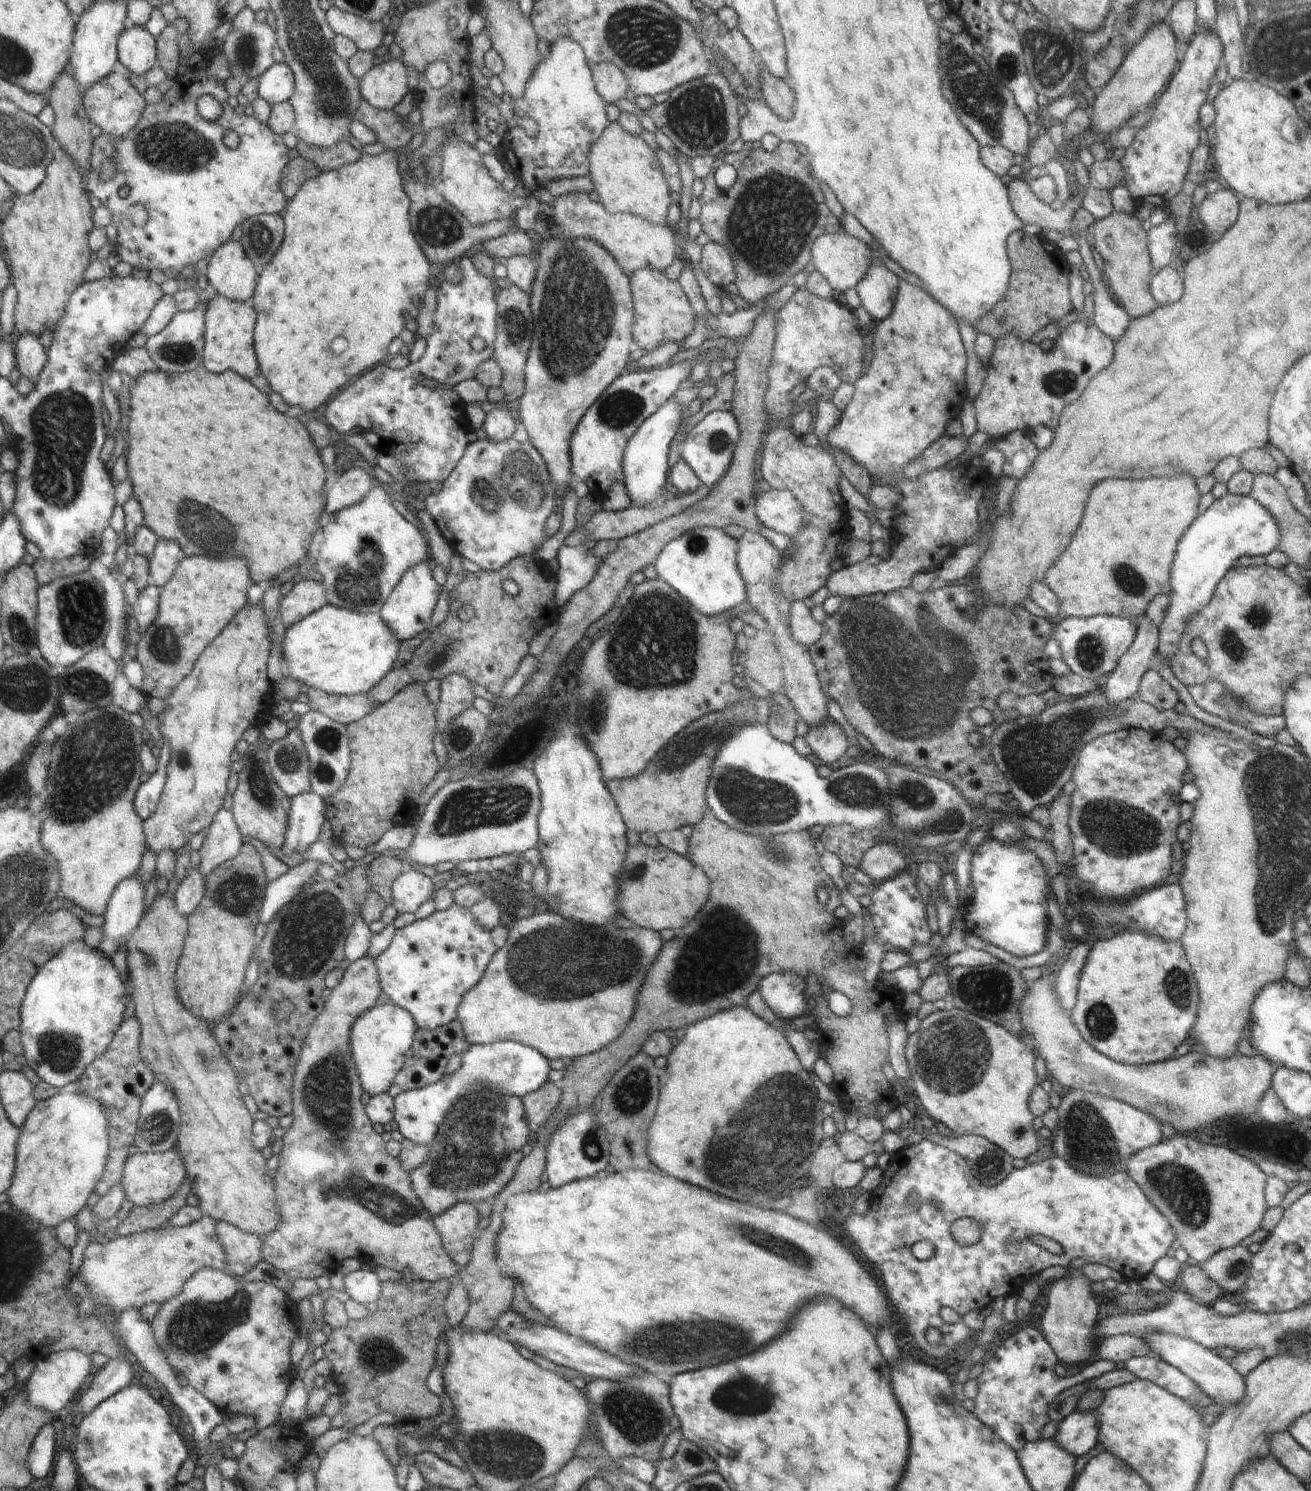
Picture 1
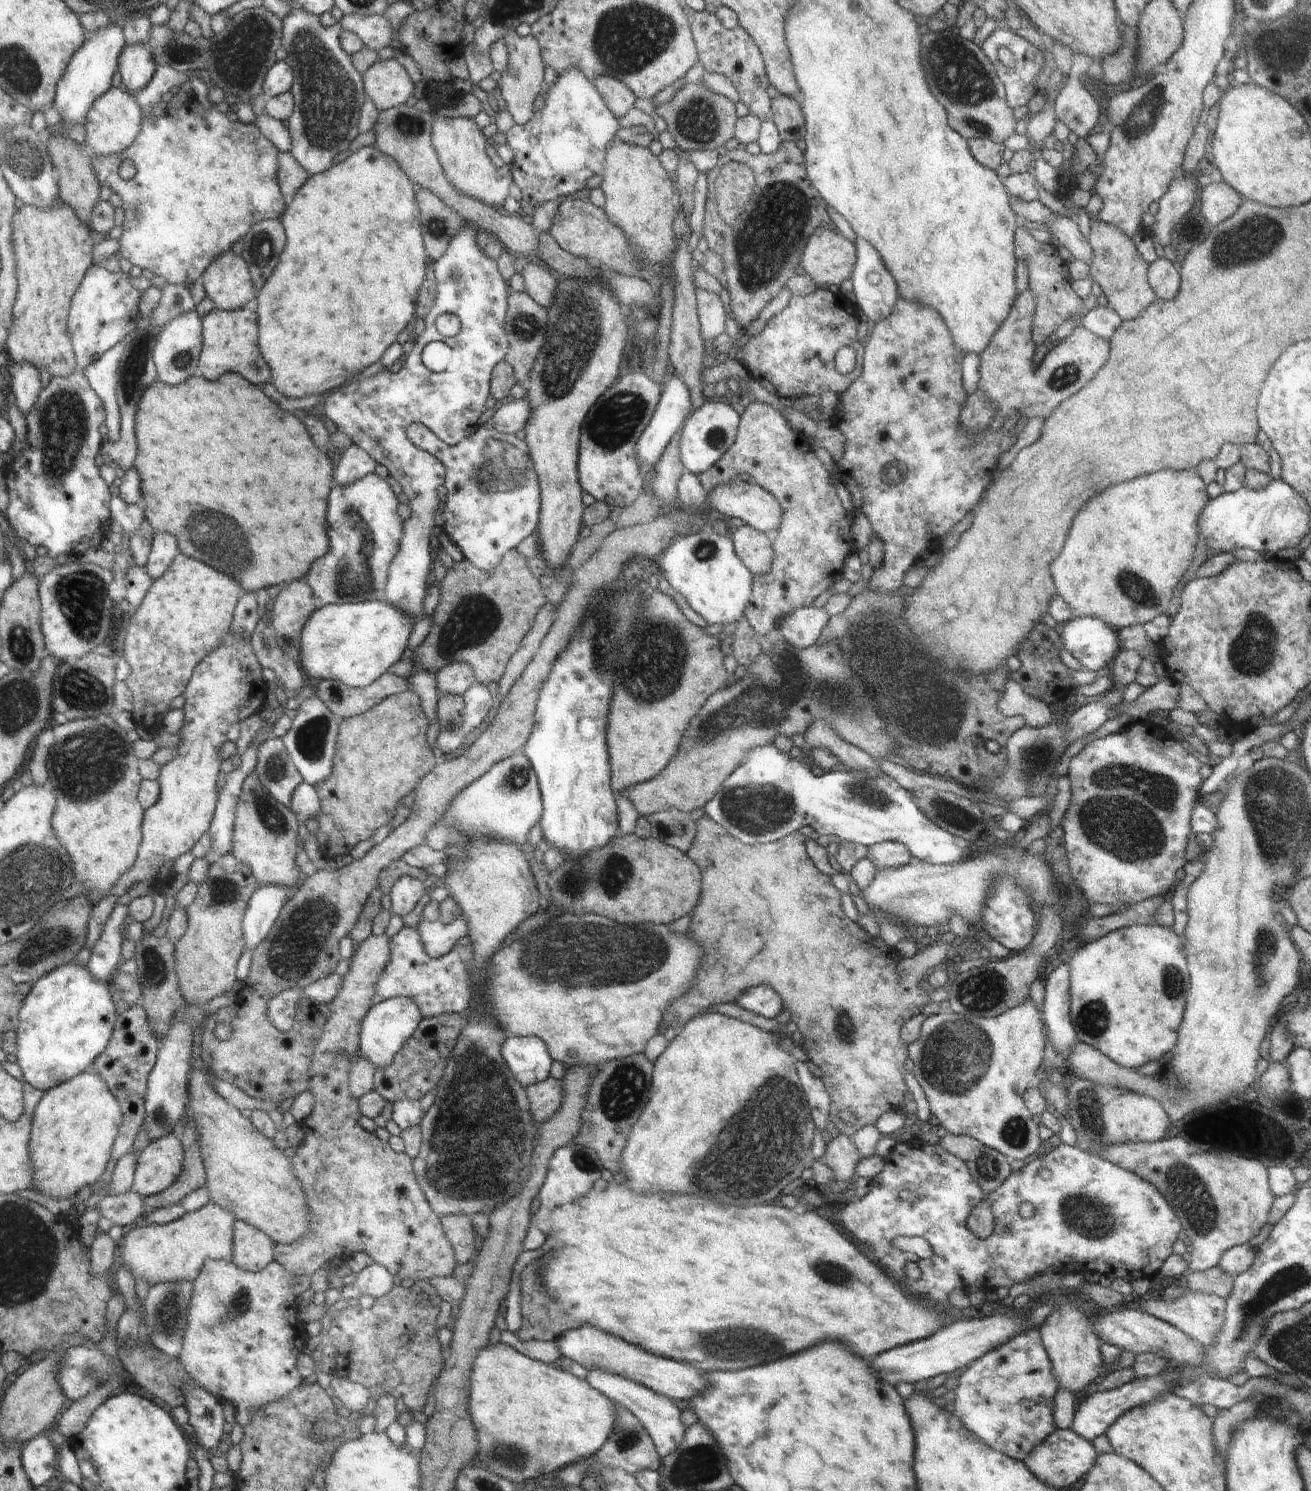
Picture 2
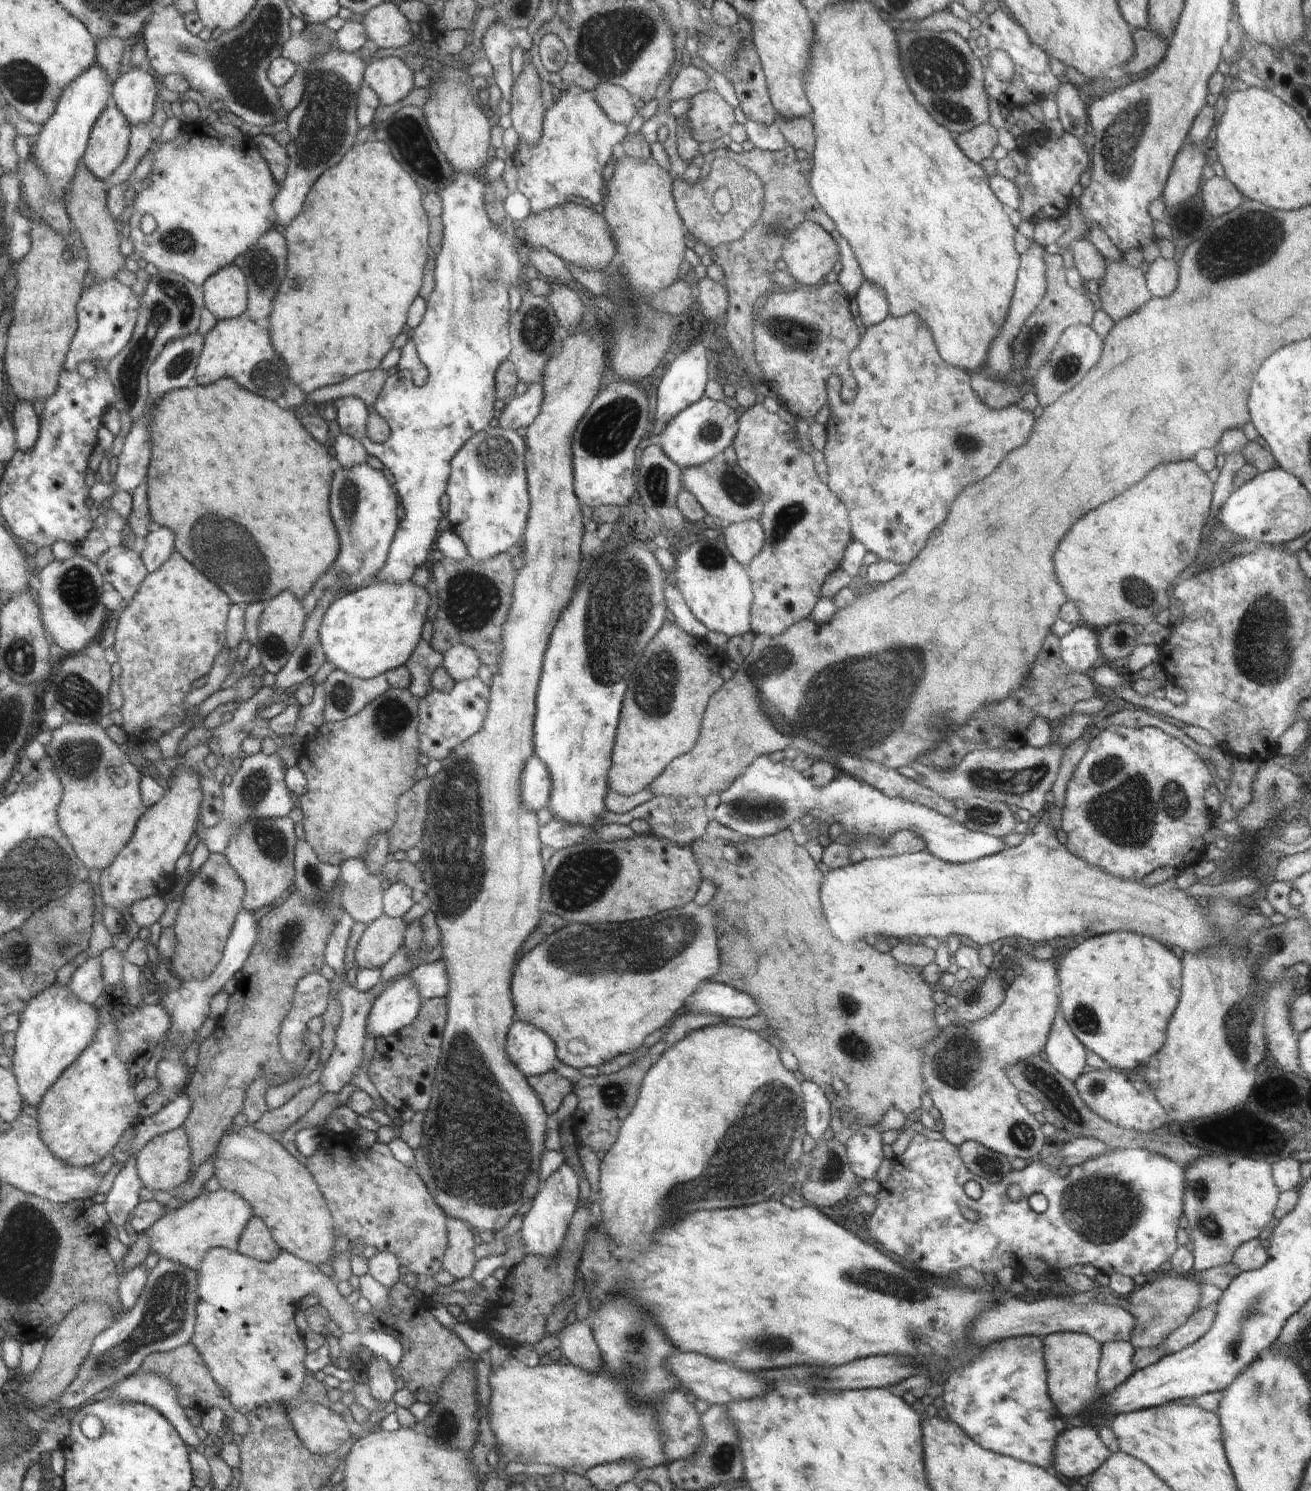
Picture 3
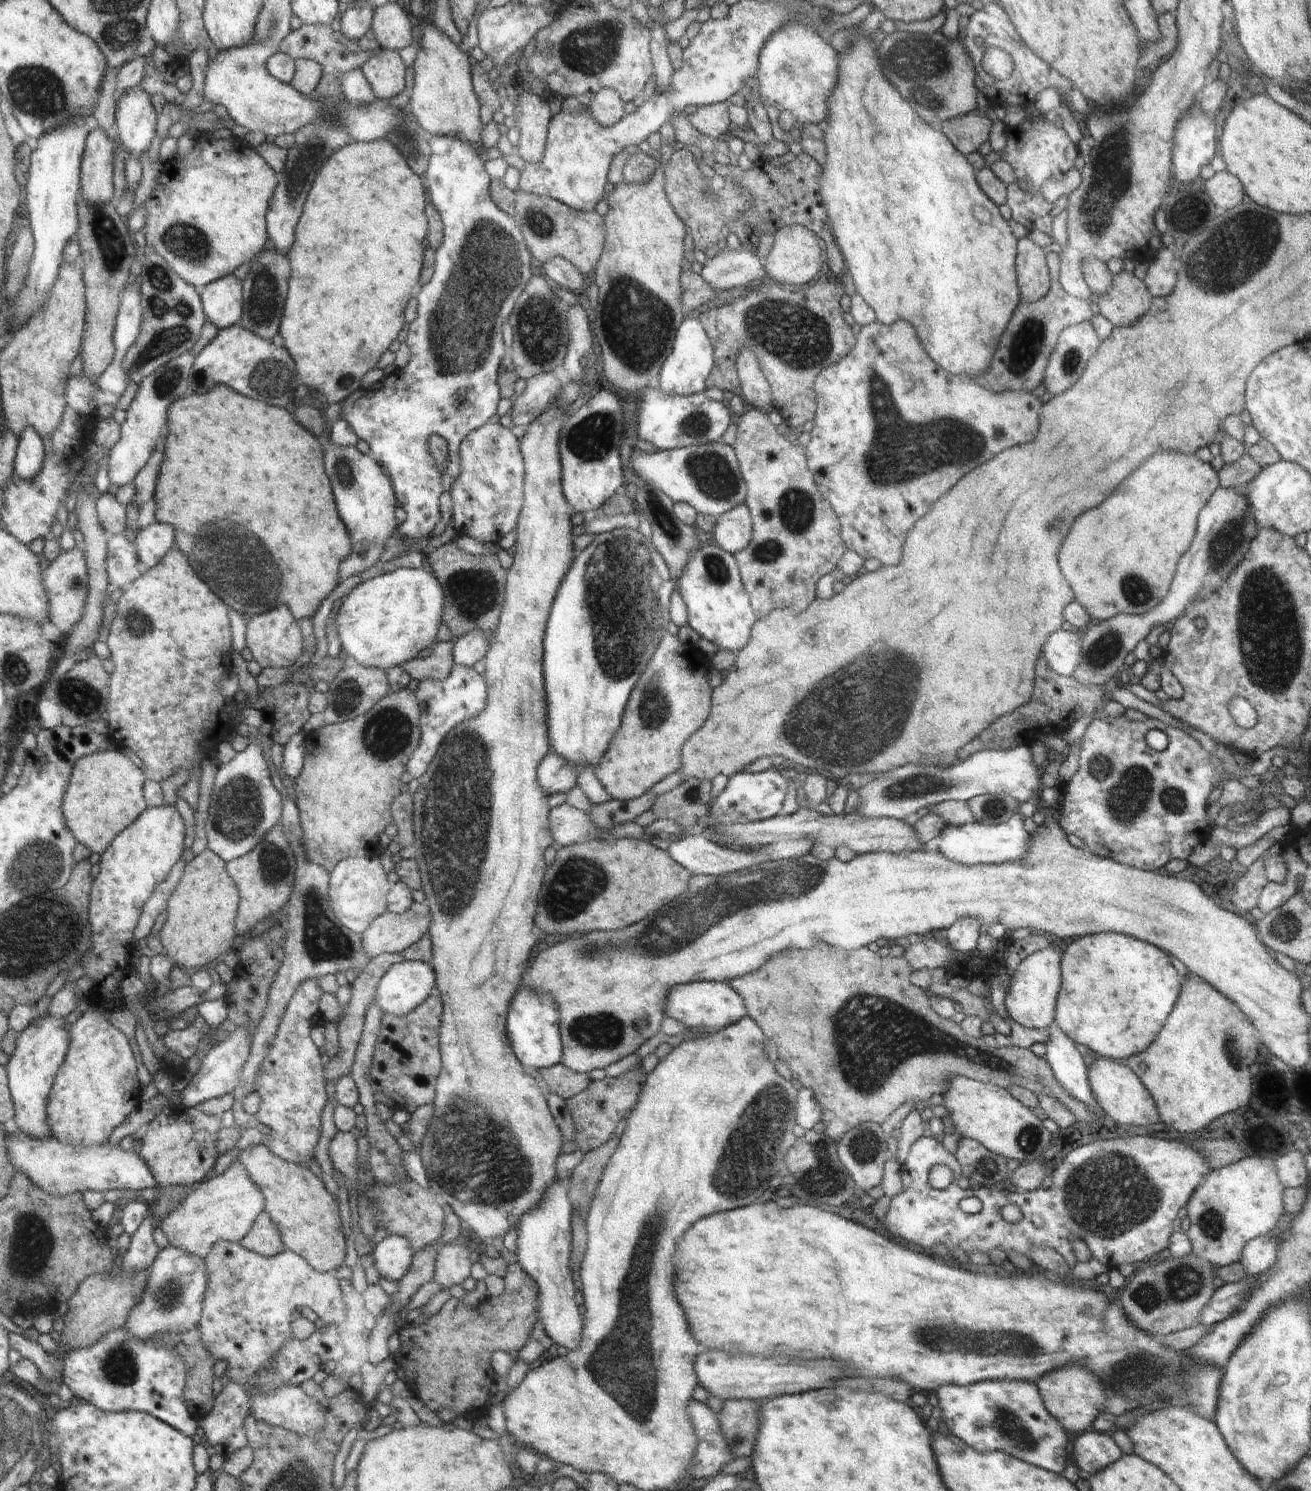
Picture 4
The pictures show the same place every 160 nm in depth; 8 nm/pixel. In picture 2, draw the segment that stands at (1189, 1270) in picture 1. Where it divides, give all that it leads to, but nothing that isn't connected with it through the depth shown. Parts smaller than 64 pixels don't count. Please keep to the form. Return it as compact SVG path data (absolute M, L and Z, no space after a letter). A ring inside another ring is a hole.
M1217 1266L1187 1274L1187 1287L1196 1292L1208 1293L1226 1300L1233 1289L1233 1279Z

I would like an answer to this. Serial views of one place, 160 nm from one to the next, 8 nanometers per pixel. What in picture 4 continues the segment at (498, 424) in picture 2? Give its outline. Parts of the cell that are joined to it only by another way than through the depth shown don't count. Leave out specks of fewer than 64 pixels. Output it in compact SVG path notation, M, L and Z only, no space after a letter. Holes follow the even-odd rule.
M552 372L542 373L527 380L527 386L518 395L508 412L512 426L528 426L560 396L561 382Z

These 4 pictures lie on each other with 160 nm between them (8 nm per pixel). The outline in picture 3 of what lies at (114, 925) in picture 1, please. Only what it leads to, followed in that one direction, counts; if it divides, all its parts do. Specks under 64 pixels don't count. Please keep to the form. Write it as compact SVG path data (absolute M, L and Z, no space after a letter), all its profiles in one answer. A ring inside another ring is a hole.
M101 957L89 958L75 972L69 987L82 999L90 1004L104 1002L105 978Z

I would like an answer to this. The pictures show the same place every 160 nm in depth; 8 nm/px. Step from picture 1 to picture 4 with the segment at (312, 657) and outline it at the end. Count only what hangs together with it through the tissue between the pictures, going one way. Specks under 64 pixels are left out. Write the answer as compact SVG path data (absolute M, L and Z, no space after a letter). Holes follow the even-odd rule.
M400 567L358 583L345 597L334 626L347 656L359 665L388 671L408 663L436 638L445 608L444 590L434 573Z

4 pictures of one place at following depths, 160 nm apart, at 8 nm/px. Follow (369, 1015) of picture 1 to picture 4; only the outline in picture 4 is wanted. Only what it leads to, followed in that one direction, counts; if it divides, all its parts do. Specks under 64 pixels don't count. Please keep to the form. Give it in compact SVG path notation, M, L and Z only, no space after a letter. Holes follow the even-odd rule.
M404 960L380 977L375 1002L384 1013L407 1015L429 998L436 982L431 964Z

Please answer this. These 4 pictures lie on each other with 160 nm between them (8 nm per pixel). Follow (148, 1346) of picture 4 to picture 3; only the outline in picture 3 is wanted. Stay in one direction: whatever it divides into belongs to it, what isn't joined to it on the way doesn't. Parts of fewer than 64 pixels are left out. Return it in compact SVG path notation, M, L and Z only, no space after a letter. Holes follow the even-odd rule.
M139 1370L122 1384L110 1389L113 1399L124 1399L136 1402L145 1402L157 1408L162 1416L165 1416L170 1424L182 1435L182 1440L186 1441L191 1447L198 1446L198 1436L194 1426L188 1422L184 1410L180 1408L176 1400L176 1392L172 1384L164 1377L154 1373Z

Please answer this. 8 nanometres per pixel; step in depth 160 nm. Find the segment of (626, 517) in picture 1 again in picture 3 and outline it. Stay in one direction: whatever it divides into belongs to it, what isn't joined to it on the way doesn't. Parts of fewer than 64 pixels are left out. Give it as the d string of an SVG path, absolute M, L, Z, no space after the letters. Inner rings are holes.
M761 399L749 409L742 410L738 438L731 444L739 467L756 481L765 499L761 527L765 531L765 544L748 569L753 587L751 628L754 634L775 637L793 624L808 618L820 596L820 586L826 576L840 566L842 552L852 540L850 520L844 503L828 488L824 468L814 462L810 450L800 447L798 434L777 413L769 412Z

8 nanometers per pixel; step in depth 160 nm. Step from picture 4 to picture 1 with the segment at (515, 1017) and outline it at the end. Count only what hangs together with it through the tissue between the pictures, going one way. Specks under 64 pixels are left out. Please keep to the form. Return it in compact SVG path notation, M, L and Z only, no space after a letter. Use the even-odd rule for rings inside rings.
M496 1041L487 1045L472 1045L461 1055L460 1067L447 1074L445 1079L428 1087L410 1089L394 1099L393 1119L398 1124L405 1139L430 1148L434 1139L437 1139L439 1128L445 1123L455 1103L472 1096L487 1087L506 1097L522 1098L530 1092L537 1091L544 1086L550 1072L549 1059L536 1049L517 1043L516 1041Z

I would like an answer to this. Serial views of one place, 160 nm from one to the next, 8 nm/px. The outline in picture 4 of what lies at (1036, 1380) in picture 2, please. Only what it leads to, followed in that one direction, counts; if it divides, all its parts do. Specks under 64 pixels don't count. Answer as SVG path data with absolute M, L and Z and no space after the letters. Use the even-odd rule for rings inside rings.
M990 1379L968 1386L948 1384L936 1392L942 1419L950 1433L966 1440L978 1452L1003 1452L1020 1460L1046 1468L1050 1472L1063 1472L1070 1456L1066 1451L1068 1438L1061 1421L1045 1407L1044 1398L1034 1381L1022 1379Z

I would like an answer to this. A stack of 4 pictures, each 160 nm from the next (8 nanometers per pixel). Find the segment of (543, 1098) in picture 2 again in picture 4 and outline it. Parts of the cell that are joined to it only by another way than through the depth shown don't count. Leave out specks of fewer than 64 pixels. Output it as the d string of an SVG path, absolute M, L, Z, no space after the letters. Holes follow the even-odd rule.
M562 1063L539 1070L537 1073L542 1078L548 1092L553 1092L564 1100L581 1093L591 1082L588 1073L574 1072Z

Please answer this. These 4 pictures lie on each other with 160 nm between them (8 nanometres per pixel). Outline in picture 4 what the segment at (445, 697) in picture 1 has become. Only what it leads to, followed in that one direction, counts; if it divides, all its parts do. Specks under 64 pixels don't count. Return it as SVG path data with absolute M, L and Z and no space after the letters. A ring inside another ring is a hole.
M473 630L453 642L453 661L456 665L472 667L484 661L490 640L481 630Z

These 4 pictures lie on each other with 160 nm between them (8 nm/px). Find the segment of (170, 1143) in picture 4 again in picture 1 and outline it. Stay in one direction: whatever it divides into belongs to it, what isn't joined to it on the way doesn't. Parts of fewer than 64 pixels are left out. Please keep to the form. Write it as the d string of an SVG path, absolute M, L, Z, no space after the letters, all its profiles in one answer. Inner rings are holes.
M178 1150L163 1153L145 1153L140 1151L130 1156L125 1168L123 1185L126 1189L127 1198L139 1207L157 1205L177 1195L181 1186L188 1179L184 1161Z

